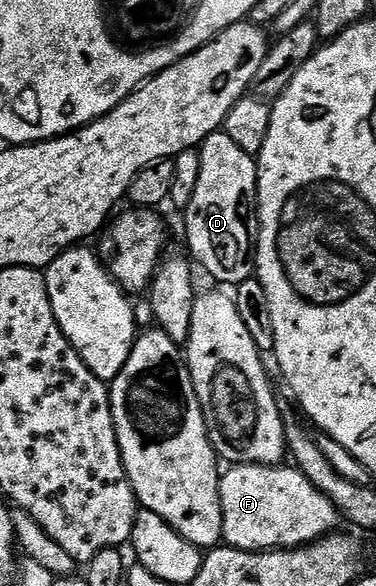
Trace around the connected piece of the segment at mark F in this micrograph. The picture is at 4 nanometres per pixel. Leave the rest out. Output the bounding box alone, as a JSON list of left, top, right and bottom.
[220,463,341,550]

